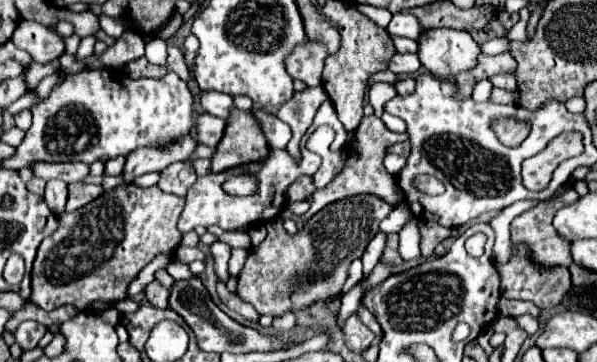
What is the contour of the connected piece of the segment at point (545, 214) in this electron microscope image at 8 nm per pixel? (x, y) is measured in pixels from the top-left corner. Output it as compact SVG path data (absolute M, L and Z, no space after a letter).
M566 187L566 191L564 191L562 195L558 195L558 197L554 197L554 199L548 199L548 201L540 201L540 203L538 203L536 207L532 207L530 211L518 215L518 217L512 221L512 227L510 227L510 231L512 231L512 243L526 243L528 249L530 249L532 259L534 259L536 263L540 263L540 265L566 265L566 267L568 267L568 265L572 263L570 243L556 233L556 229L552 227L552 217L554 217L554 213L556 213L560 207L564 207L564 205L576 201L576 199L578 199L578 193L576 193L574 189L570 189L570 187Z

